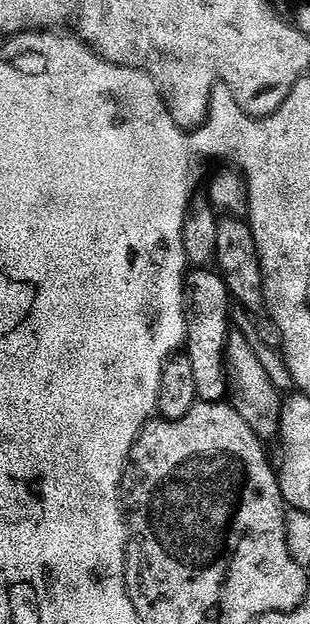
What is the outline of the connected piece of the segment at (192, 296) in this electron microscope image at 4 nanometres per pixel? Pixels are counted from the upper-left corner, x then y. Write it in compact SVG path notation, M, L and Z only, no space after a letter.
M206 268L191 271L188 276L188 323L186 325L185 355L190 357L199 401L216 404L228 396L226 378L226 348L230 344L230 308L232 297L226 279L217 271Z

